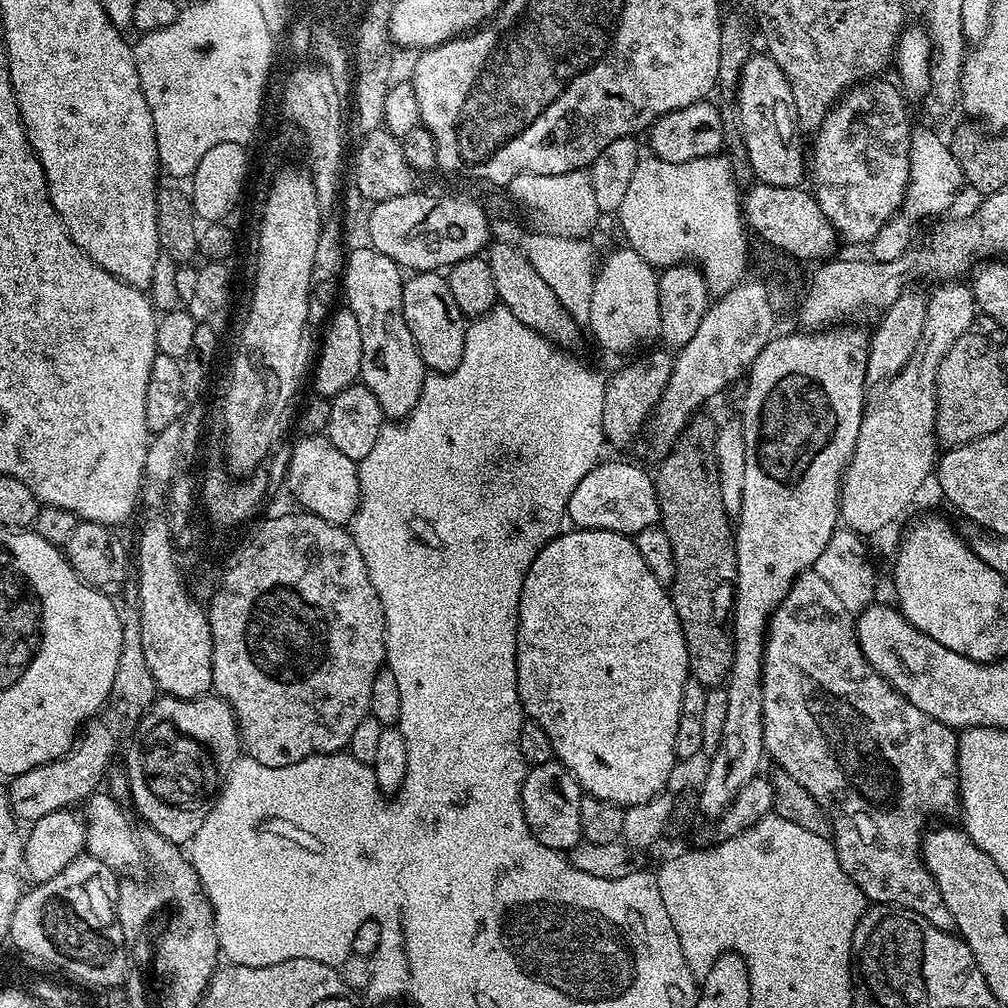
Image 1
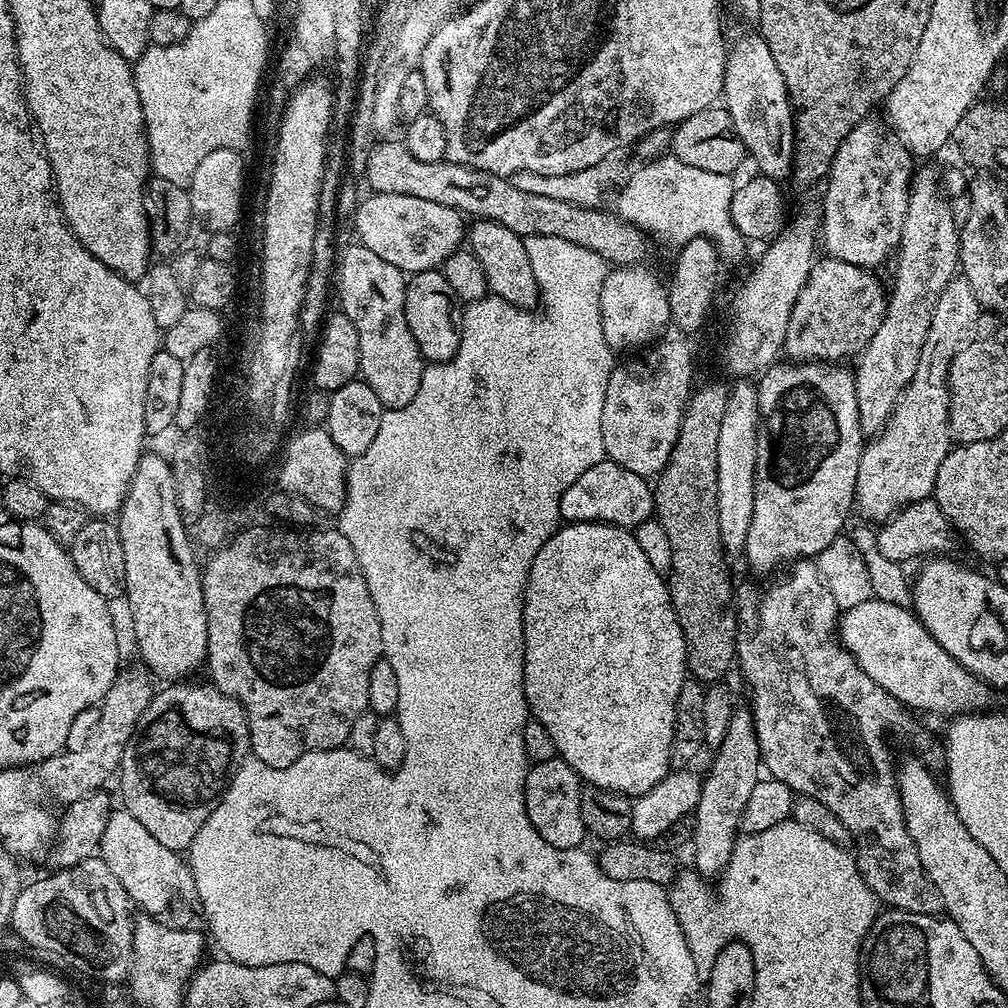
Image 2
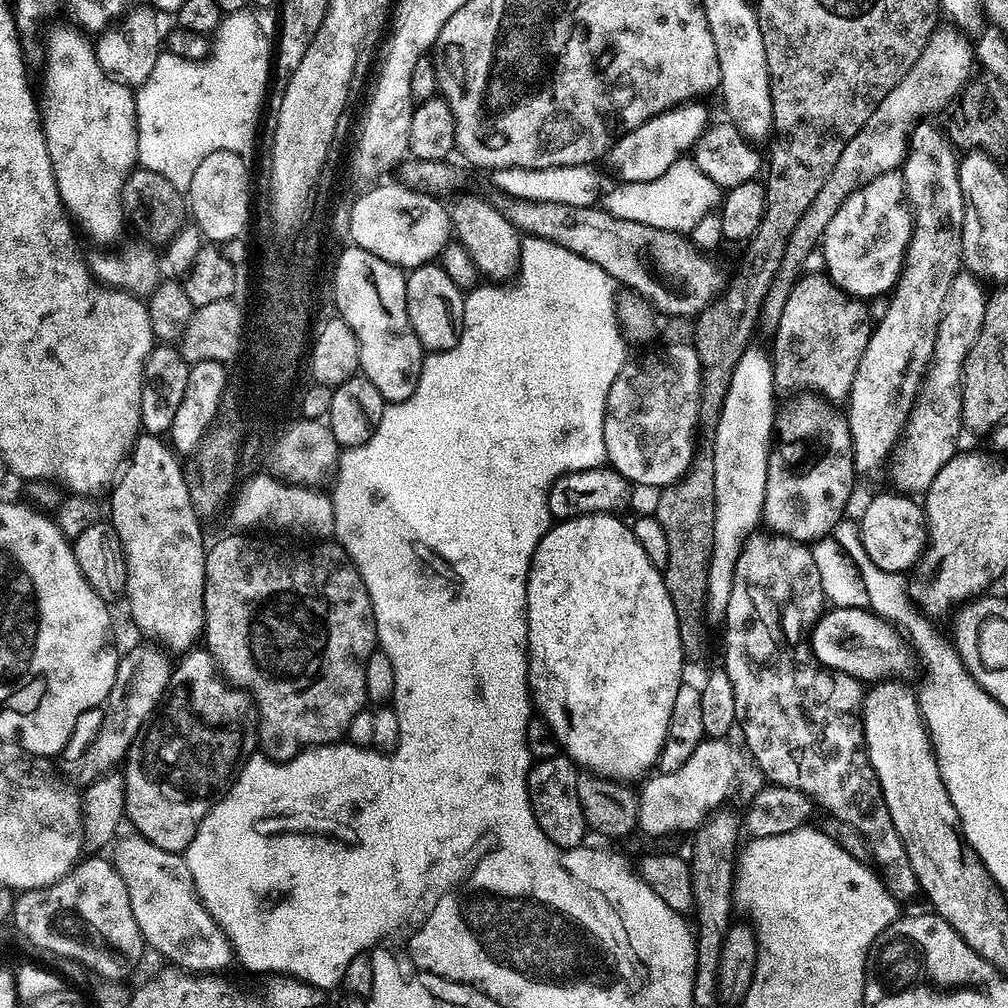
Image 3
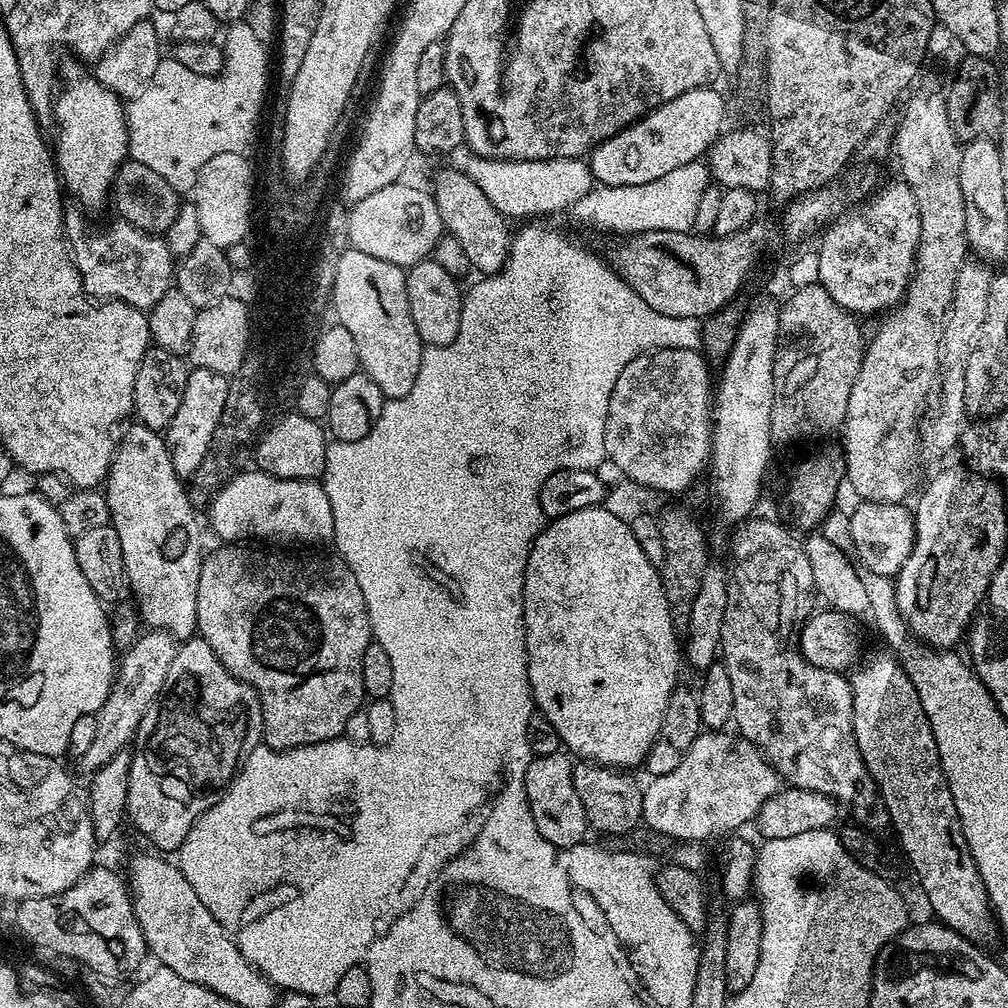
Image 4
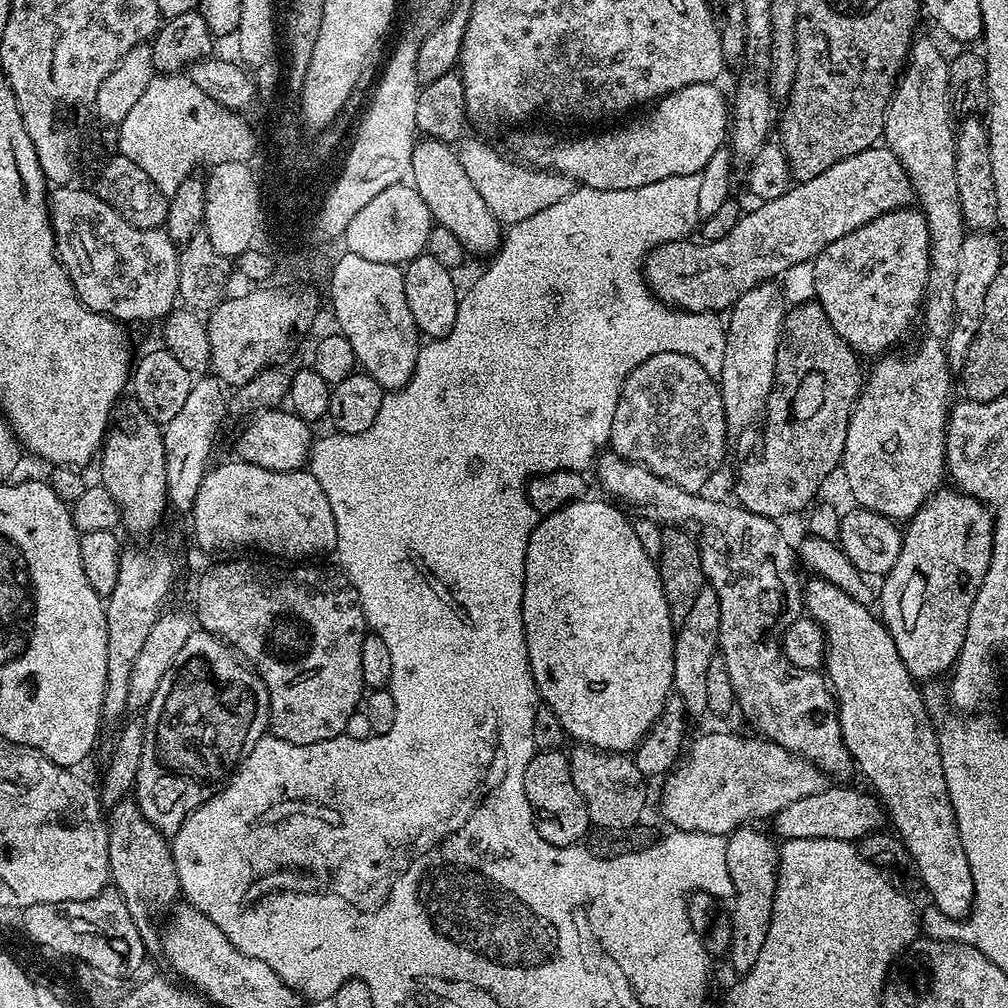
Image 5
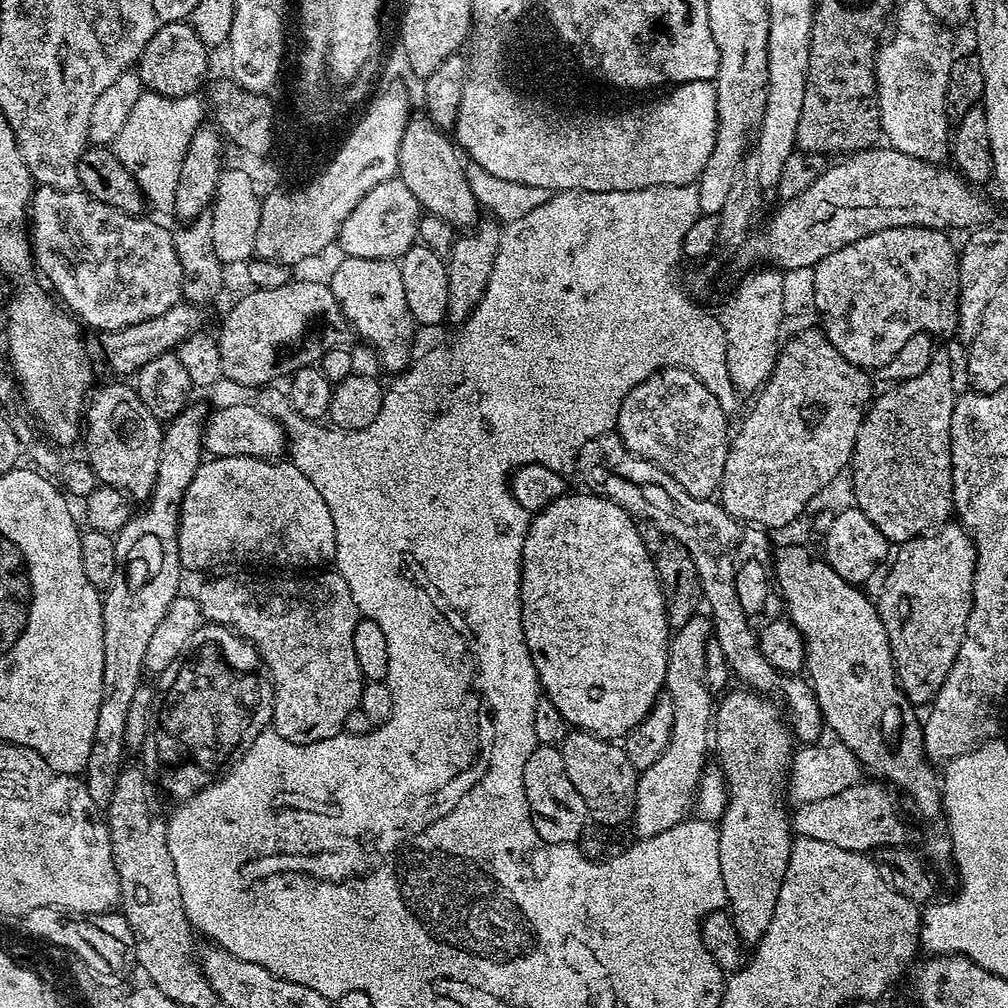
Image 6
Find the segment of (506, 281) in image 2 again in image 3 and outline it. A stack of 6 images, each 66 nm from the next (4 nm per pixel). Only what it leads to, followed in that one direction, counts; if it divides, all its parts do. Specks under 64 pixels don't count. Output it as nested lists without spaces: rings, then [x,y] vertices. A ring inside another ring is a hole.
[[[470,196],[466,200],[460,200],[456,205],[451,205],[450,215],[455,239],[469,252],[469,256],[473,259],[473,264],[481,277],[486,278],[486,276],[489,276],[492,279],[489,281],[504,282],[507,281],[504,280],[507,276],[512,278],[517,275],[520,266],[521,233],[517,232],[516,227],[493,207],[487,199],[478,200]]]

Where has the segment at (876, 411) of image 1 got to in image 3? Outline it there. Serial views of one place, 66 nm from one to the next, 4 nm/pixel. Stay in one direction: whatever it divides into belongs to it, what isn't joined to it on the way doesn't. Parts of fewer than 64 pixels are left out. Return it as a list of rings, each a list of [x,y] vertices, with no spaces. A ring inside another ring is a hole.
[[[961,270],[954,282],[950,282],[950,290],[946,290],[946,302],[938,322],[938,334],[934,338],[934,350],[932,351],[932,361],[928,365],[928,371],[924,374],[924,383],[920,385],[920,390],[916,394],[916,402],[912,406],[912,412],[908,416],[908,421],[904,423],[904,431],[890,453],[890,463],[892,462],[892,480],[897,484],[899,491],[904,494],[923,494],[928,491],[930,482],[950,462],[950,458],[957,455],[956,439],[962,433],[962,390],[960,389],[960,378],[964,375],[964,363],[970,354],[970,346],[978,338],[982,330],[982,318],[986,314],[988,296],[984,292],[985,285],[977,277],[967,270]]]

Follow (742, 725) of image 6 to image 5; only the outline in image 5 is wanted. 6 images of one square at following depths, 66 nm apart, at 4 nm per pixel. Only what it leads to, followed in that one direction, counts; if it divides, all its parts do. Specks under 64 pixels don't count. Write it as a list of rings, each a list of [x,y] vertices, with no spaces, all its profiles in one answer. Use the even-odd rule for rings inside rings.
[[[741,826],[731,833],[726,846],[726,866],[732,879],[732,892],[736,896],[730,911],[732,945],[726,960],[732,963],[736,974],[749,972],[754,962],[758,962],[758,954],[766,946],[766,934],[770,930],[776,897],[777,841],[767,831],[759,832],[756,828],[748,827],[752,826]]]

